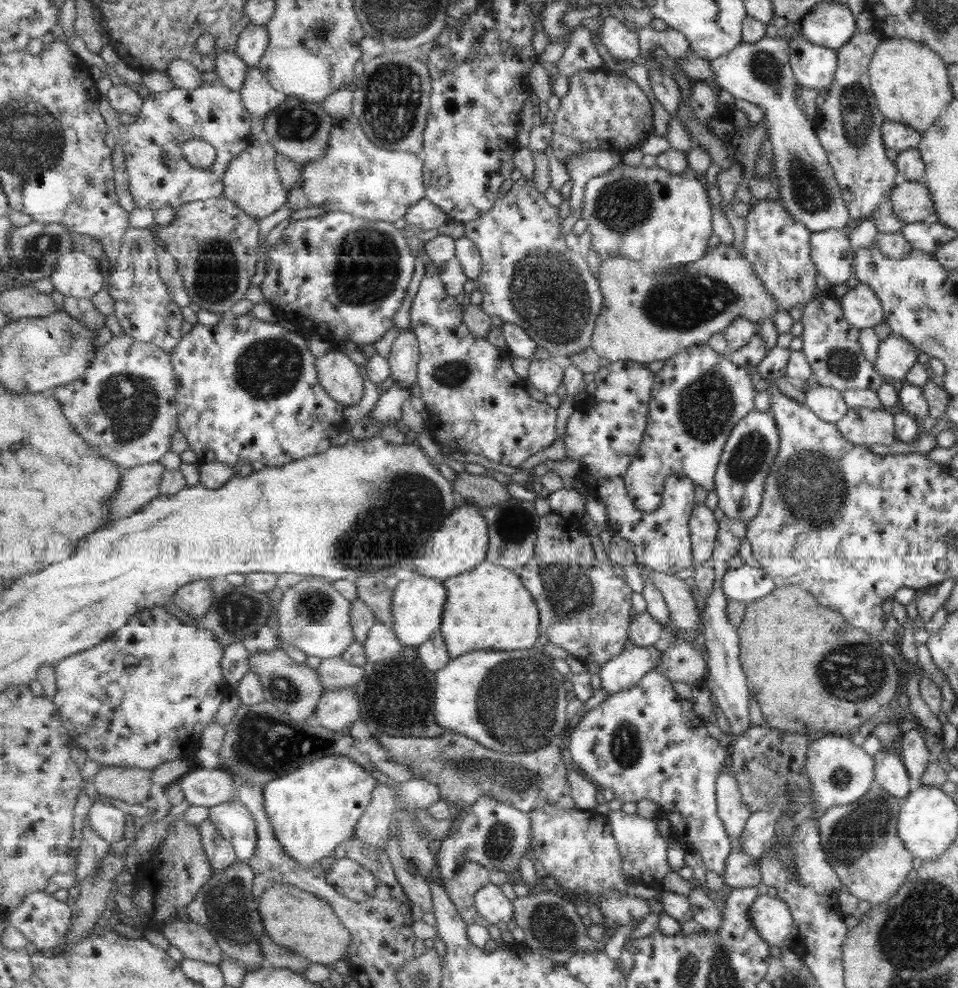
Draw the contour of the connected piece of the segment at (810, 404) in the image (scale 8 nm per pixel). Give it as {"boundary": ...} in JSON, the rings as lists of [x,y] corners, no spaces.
{"boundary":[[[813,377],[807,380],[803,398],[805,398],[804,405],[813,414],[831,424],[837,422],[848,409],[837,389],[821,386]]]}

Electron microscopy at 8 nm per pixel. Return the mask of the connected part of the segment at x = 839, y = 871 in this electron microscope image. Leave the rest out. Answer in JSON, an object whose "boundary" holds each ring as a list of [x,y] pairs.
{"boundary":[[[873,780],[869,790],[859,800],[826,808],[822,816],[815,820],[821,850],[825,855],[827,864],[835,871],[840,883],[849,894],[859,900],[866,900],[871,905],[881,903],[895,894],[898,886],[904,883],[905,876],[909,874],[909,870],[912,868],[911,860],[914,856],[908,850],[905,850],[896,833],[896,822],[901,805],[901,798],[895,798],[887,794]]]}

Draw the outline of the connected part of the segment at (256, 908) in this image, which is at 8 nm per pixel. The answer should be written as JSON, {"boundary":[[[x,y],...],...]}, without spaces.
{"boundary":[[[236,859],[230,866],[215,874],[213,878],[198,892],[185,911],[190,921],[197,922],[211,932],[217,940],[219,948],[229,959],[247,963],[249,966],[267,964],[259,938],[265,934],[265,922],[261,913],[261,897],[254,895],[254,872],[245,860]]]}

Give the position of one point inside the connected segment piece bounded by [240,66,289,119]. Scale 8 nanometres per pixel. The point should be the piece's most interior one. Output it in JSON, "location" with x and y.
{"location":[260,98]}

